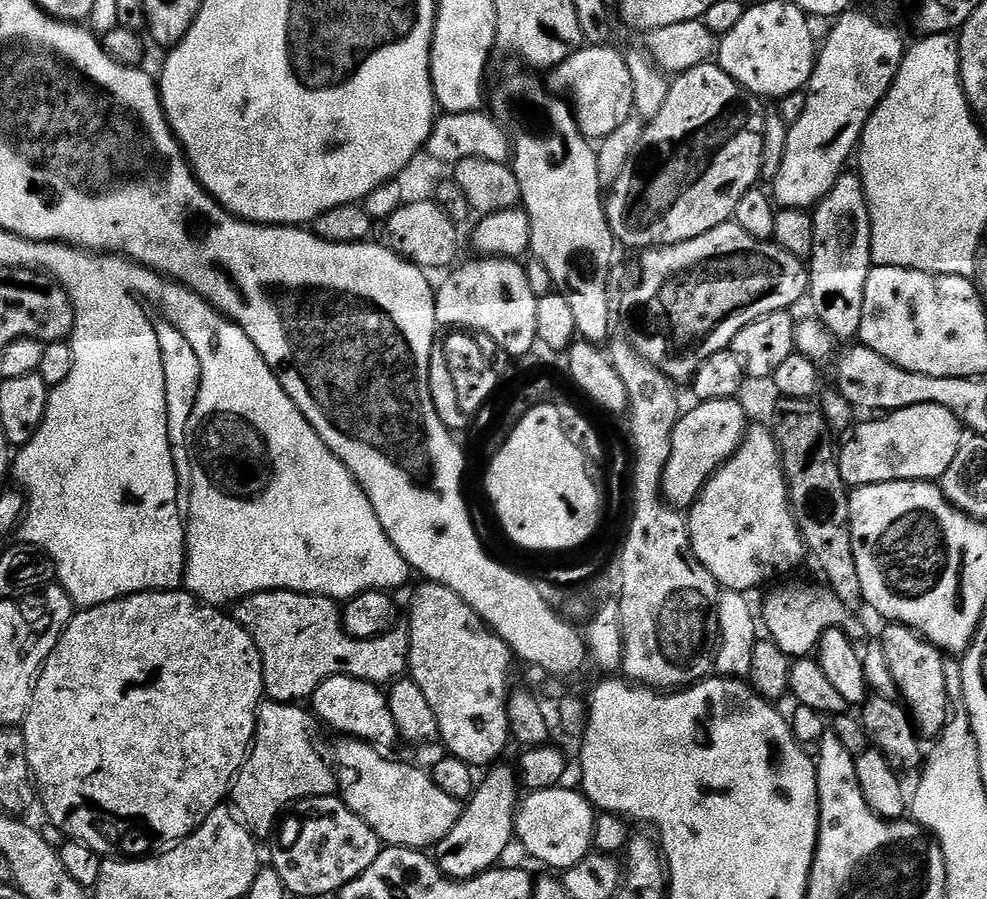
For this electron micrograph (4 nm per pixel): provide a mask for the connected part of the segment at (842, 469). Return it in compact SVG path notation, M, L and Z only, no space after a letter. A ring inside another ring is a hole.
M942 406L907 407L877 420L880 421L856 431L836 454L837 470L849 489L892 481L939 481L954 462L954 455L964 441L960 420Z

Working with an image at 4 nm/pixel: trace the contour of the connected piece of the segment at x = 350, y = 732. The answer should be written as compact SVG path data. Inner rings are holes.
M335 676L316 687L316 693L310 697L311 711L316 711L315 719L333 728L344 738L359 740L369 744L377 752L384 754L398 744L396 727L390 714L387 695L377 685L367 684L365 680L355 680L349 676Z

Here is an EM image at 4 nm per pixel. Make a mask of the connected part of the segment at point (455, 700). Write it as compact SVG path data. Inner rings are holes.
M431 582L421 583L416 597L412 600L412 609L408 612L406 631L410 638L408 651L408 672L410 678L422 692L430 710L436 719L436 731L439 739L449 748L451 755L473 769L487 769L495 765L496 760L510 744L508 730L508 660L510 649L495 632L482 623L472 607L465 604L460 597Z

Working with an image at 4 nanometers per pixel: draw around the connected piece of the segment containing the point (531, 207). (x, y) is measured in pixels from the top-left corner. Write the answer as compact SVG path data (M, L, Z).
M508 76L496 89L492 92L492 110L490 116L493 121L510 137L510 169L516 178L518 190L520 191L519 203L522 205L524 212L528 215L530 224L530 256L535 263L542 265L550 274L555 291L566 300L570 310L574 314L574 322L576 323L576 331L581 341L587 342L593 346L600 346L604 339L607 341L608 336L608 267L612 264L612 256L608 251L614 248L612 233L608 230L608 217L606 215L606 204L602 199L602 185L598 178L598 166L596 165L596 153L593 145L577 134L571 127L569 129L560 120L552 120L543 128L542 125L547 122L548 116L544 112L539 112L536 108L520 109L516 104L544 104L550 100L549 93L546 91L545 85L540 84L532 76Z

